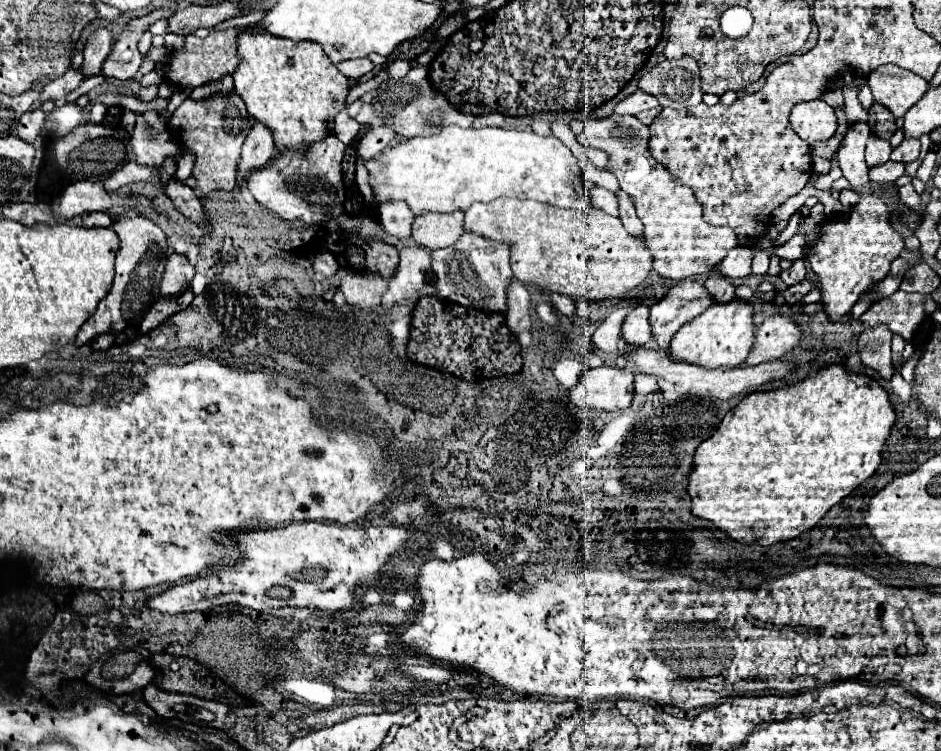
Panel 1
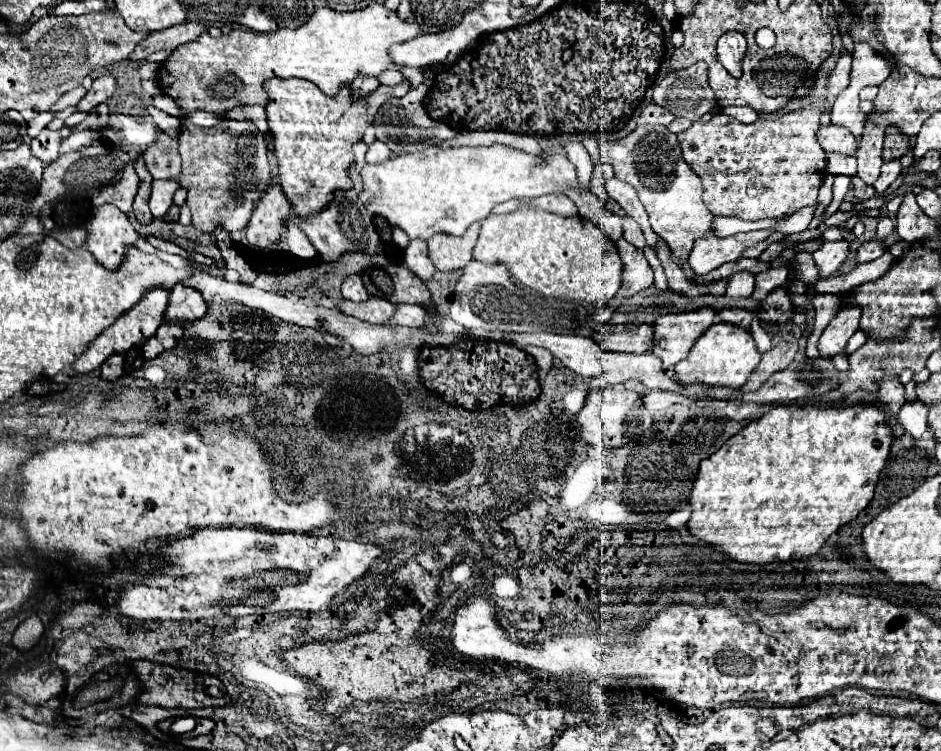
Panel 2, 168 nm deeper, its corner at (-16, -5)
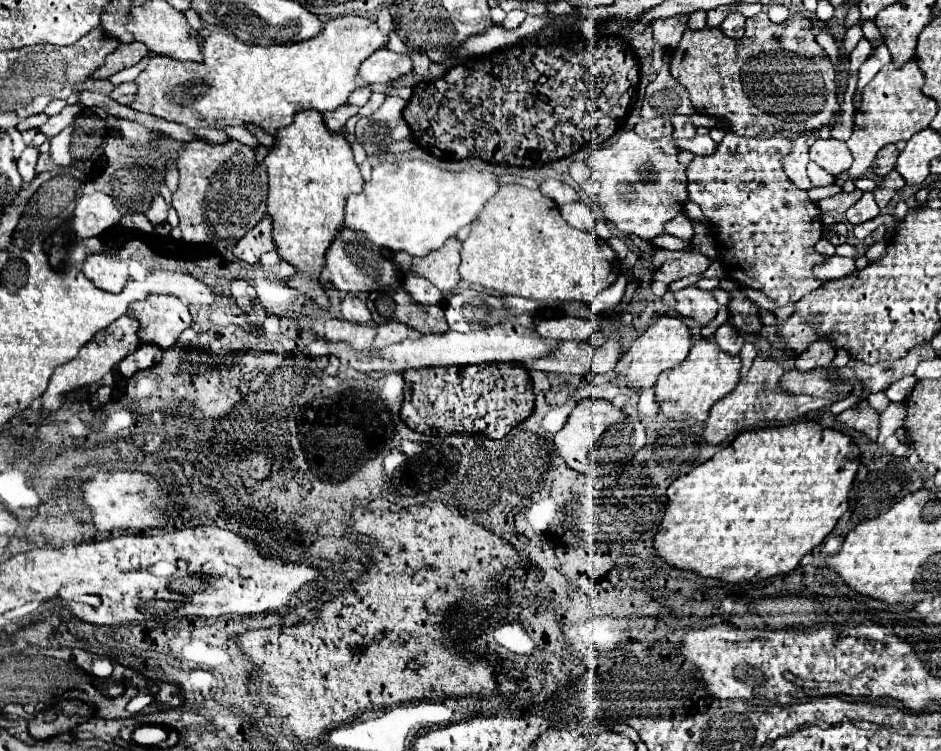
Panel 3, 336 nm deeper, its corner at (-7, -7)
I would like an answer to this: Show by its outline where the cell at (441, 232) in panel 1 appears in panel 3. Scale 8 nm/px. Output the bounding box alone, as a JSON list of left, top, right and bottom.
[411,237,461,291]

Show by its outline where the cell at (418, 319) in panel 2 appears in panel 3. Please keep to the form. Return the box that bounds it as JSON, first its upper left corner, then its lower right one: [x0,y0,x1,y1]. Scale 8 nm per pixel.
[373,321,411,349]

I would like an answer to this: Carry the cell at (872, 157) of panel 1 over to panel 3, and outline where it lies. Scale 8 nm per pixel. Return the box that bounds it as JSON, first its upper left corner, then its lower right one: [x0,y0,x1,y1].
[845,193,881,225]

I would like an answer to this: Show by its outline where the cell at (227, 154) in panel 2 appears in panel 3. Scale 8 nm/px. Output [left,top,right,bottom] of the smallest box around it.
[173,139,267,251]

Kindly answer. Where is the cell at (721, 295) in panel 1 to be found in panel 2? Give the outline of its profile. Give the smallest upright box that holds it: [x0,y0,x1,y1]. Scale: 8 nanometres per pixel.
[718,309,752,331]

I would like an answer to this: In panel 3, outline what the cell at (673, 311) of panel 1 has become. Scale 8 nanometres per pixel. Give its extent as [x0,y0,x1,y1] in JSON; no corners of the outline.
[615,315,693,389]

